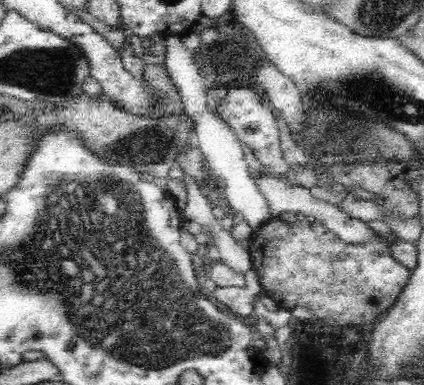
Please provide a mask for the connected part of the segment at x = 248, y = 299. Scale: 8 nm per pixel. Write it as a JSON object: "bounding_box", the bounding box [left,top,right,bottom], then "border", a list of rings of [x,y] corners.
{"bounding_box":[214,269,261,317],"border":[[[248,269],[244,273],[245,287],[230,286],[217,287],[214,290],[216,301],[224,303],[230,311],[239,317],[248,317],[253,312],[254,298],[261,292],[258,275],[254,269]]]}

